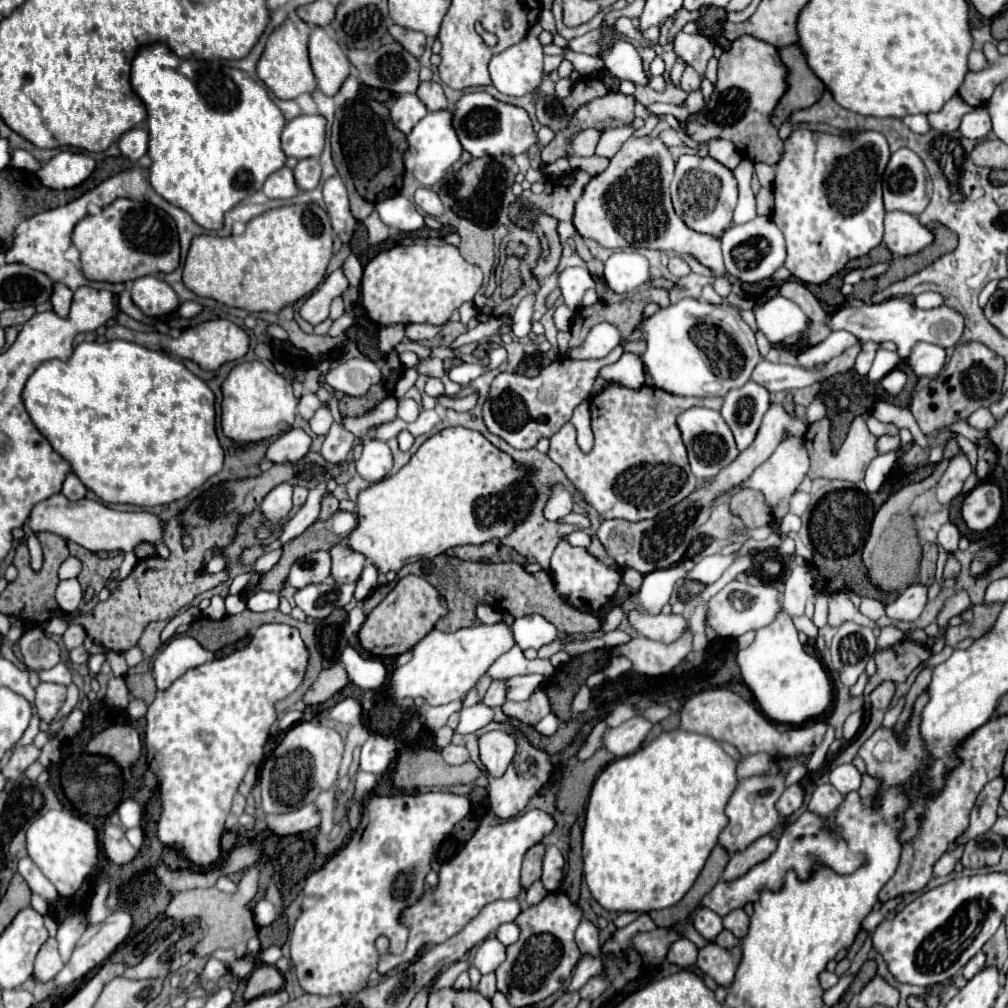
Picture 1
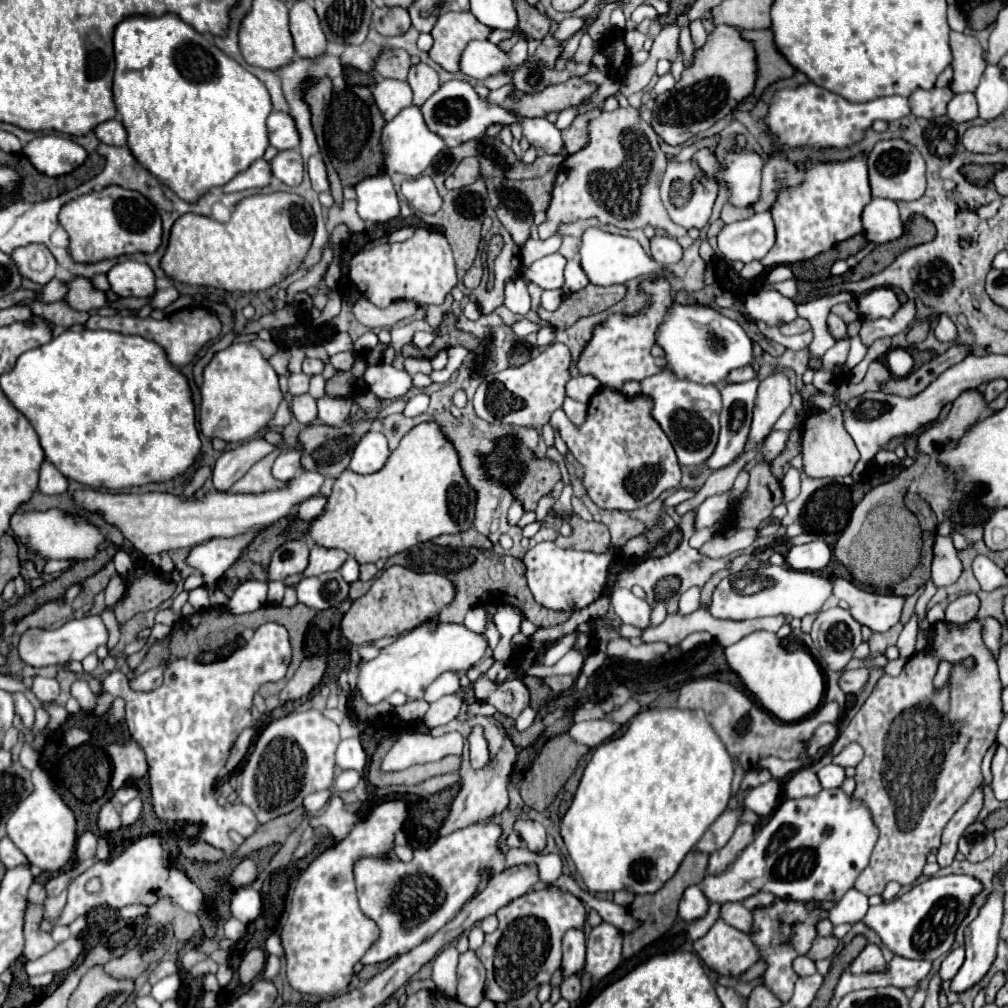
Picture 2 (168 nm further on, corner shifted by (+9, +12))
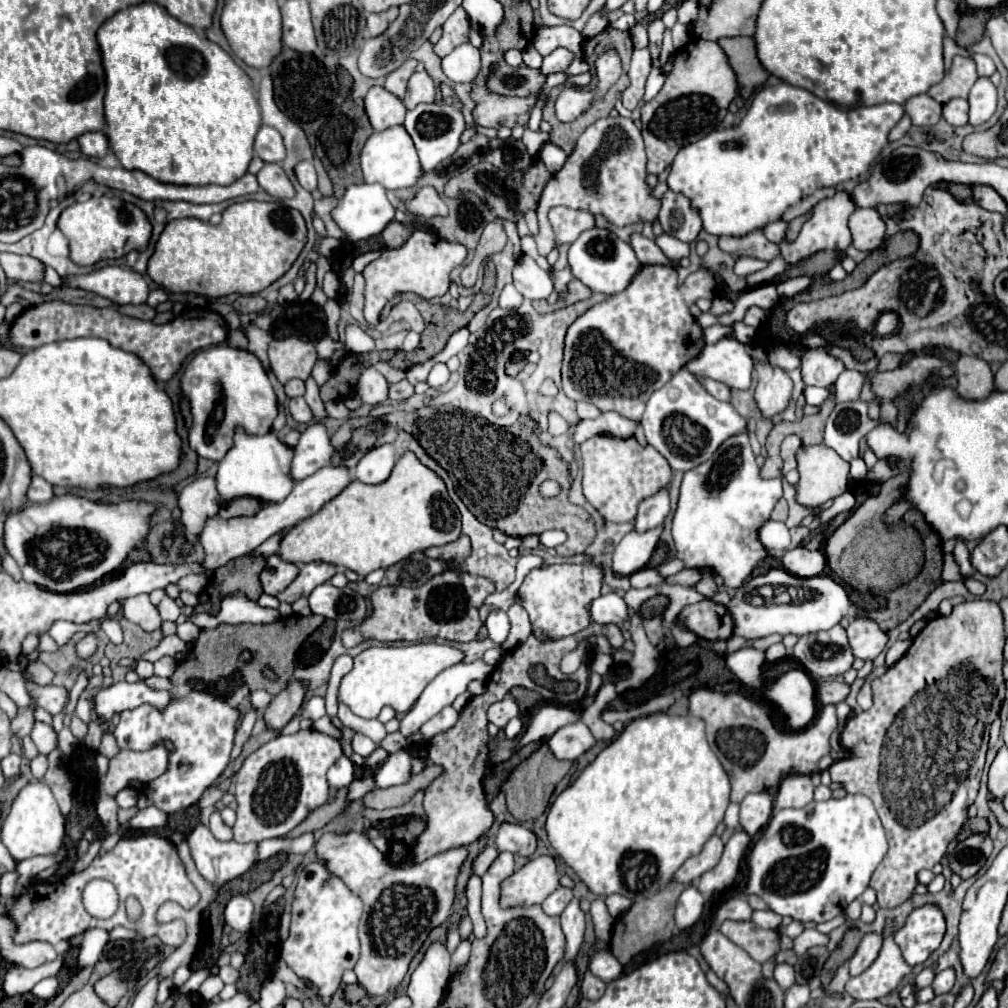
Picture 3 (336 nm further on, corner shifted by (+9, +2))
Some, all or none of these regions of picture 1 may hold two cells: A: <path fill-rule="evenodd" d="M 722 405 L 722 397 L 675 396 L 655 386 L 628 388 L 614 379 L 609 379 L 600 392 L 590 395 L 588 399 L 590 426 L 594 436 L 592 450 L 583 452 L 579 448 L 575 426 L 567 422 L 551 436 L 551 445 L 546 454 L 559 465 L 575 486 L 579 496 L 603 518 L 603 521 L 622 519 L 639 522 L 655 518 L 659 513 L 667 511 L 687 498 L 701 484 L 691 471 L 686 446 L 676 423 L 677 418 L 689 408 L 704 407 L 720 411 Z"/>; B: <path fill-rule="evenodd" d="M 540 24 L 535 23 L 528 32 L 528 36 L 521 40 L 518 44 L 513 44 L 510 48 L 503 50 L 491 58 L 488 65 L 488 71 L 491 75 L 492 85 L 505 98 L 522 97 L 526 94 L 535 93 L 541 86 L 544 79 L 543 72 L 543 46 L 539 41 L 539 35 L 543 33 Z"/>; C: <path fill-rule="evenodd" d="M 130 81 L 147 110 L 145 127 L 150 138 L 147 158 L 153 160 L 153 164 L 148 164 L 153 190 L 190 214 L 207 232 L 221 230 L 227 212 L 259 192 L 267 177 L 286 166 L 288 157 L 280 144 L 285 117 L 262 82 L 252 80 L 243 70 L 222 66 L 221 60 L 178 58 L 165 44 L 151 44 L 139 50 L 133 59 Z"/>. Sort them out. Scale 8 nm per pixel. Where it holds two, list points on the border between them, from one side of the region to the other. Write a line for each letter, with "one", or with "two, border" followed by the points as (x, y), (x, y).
A: one
B: one
C: one

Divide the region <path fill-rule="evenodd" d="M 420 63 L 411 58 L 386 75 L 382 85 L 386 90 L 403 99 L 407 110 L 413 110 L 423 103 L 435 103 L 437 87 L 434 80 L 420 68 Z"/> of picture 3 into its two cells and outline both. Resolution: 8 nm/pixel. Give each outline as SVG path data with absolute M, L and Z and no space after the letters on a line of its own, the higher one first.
M411 58L407 59L399 67L395 67L395 70L386 75L382 80L382 85L386 90L392 92L400 99L404 99L404 95L407 91L408 79L412 77L412 73L419 69L420 63Z
M420 68L408 79L403 102L407 110L413 110L423 103L435 103L436 95L437 87L434 80L424 68Z

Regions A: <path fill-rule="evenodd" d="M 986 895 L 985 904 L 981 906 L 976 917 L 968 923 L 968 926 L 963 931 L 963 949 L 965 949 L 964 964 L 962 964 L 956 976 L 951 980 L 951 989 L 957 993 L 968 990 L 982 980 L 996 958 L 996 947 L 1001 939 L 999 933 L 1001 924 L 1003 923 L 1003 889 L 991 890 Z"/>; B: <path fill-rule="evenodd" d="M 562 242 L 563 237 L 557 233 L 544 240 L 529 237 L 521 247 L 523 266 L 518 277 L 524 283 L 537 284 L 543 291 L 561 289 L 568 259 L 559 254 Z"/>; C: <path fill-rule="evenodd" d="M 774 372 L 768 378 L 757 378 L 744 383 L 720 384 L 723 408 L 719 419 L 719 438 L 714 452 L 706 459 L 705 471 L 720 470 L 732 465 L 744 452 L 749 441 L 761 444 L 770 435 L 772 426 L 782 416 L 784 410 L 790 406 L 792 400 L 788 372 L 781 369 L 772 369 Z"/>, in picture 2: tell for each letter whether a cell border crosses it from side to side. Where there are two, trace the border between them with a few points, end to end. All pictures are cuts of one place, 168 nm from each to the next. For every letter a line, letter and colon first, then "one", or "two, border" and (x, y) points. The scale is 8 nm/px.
A: one
B: two, border (558, 253), (553, 252), (543, 255), (523, 266)
C: two, border (760, 378), (752, 409), (752, 419), (748, 433), (749, 440)

